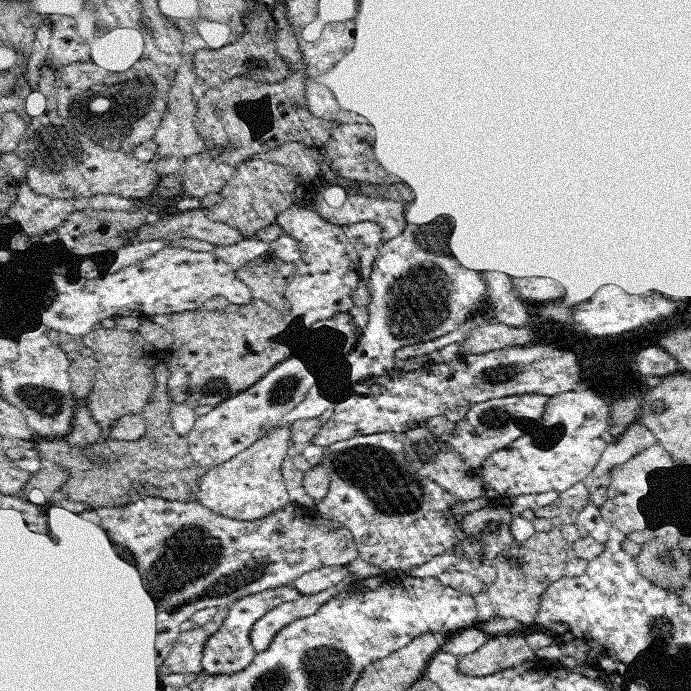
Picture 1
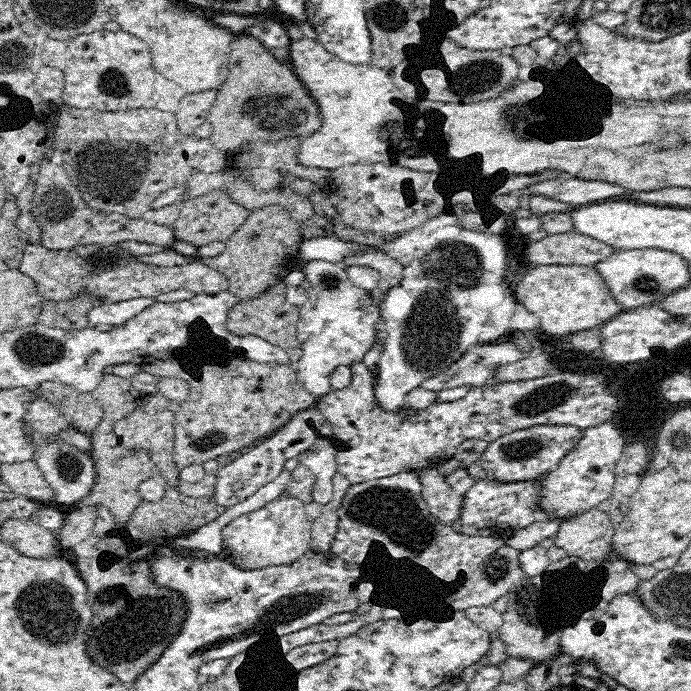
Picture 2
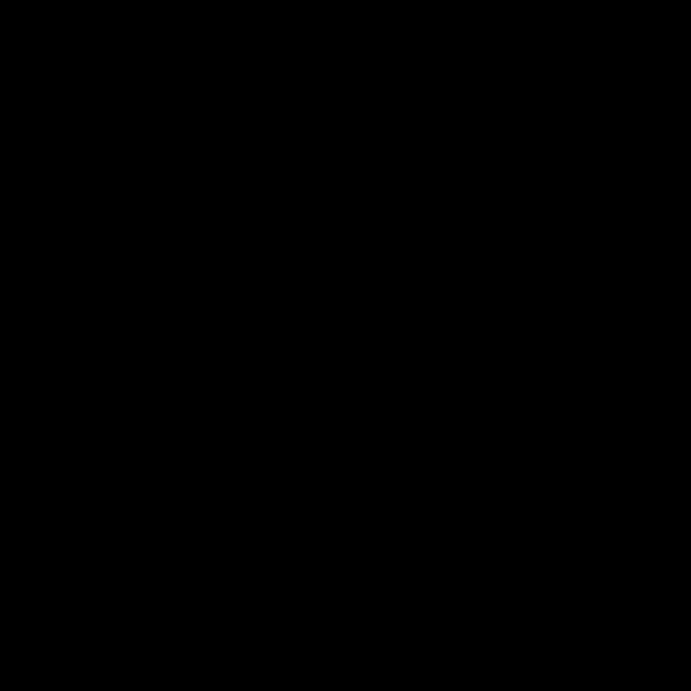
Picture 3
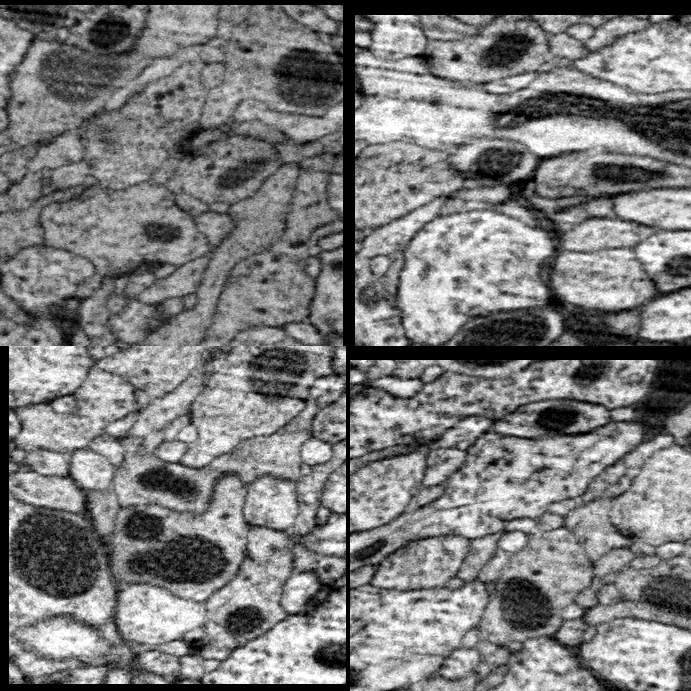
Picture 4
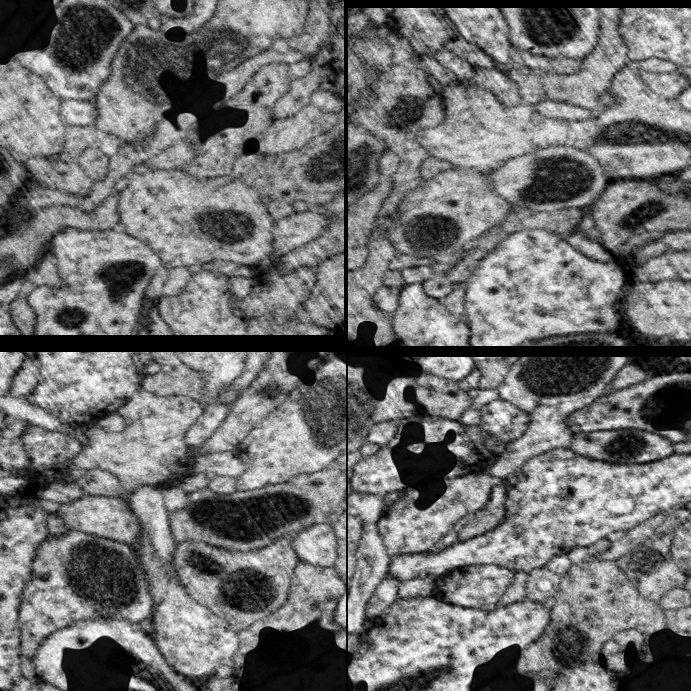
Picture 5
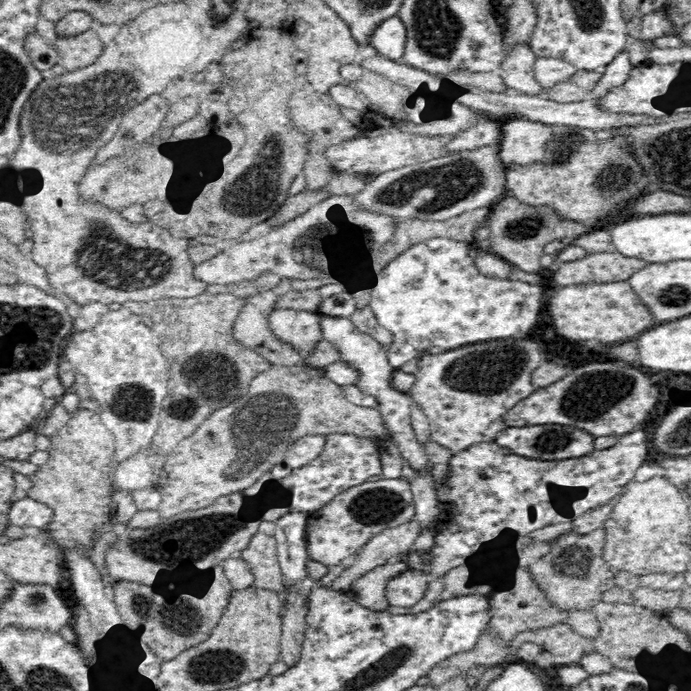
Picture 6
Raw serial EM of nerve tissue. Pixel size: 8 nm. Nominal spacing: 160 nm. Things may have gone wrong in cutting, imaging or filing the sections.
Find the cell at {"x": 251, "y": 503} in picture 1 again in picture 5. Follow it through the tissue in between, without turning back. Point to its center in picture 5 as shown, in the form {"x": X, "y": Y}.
{"x": 318, "y": 546}

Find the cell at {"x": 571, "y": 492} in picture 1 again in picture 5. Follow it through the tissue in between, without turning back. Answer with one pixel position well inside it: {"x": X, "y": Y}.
{"x": 650, "y": 569}

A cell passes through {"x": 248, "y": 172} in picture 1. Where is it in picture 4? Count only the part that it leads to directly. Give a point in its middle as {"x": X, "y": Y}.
{"x": 161, "y": 360}

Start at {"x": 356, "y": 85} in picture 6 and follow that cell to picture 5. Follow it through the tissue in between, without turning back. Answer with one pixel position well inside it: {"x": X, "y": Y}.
{"x": 508, "y": 92}

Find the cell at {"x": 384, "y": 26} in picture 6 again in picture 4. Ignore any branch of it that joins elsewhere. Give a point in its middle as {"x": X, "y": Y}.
{"x": 399, "y": 35}

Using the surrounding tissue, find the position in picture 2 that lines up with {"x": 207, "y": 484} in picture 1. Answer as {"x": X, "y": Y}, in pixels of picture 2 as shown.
{"x": 220, "y": 531}

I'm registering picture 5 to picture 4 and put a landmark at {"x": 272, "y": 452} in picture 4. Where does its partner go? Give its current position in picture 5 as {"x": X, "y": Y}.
{"x": 318, "y": 483}

